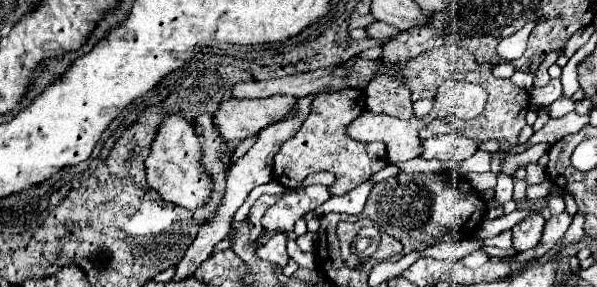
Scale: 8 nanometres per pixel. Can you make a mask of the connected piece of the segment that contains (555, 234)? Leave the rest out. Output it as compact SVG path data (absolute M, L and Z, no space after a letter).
M568 214L552 216L552 218L546 222L546 226L544 226L542 244L540 244L538 248L532 248L532 250L518 253L512 262L523 262L524 260L534 258L534 256L544 256L544 254L564 236L564 232L568 230L570 222L572 222L572 216L568 216Z

